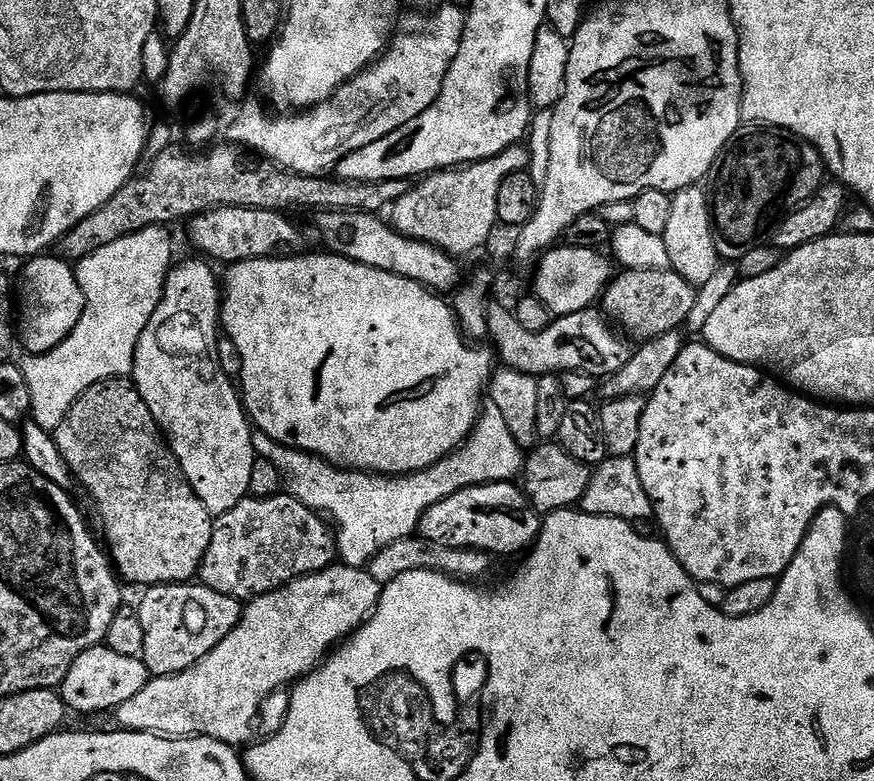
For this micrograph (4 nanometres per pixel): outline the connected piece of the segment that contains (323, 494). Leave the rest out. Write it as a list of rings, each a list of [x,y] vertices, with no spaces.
[[[491,402],[481,407],[480,416],[472,428],[472,433],[455,452],[449,454],[445,460],[439,460],[433,468],[427,468],[425,472],[412,472],[409,476],[382,476],[338,468],[321,460],[318,456],[295,448],[285,448],[277,440],[271,440],[265,432],[253,431],[252,445],[259,459],[274,462],[274,466],[280,471],[287,495],[293,496],[295,500],[311,508],[313,512],[323,514],[331,521],[336,531],[336,551],[339,563],[346,565],[350,570],[367,569],[369,562],[375,560],[382,550],[407,541],[407,536],[411,532],[413,535],[419,529],[422,514],[426,514],[430,506],[438,506],[438,502],[450,498],[450,494],[458,494],[458,490],[466,490],[483,484],[507,484],[515,481],[523,473],[526,459],[525,449],[520,448],[518,442],[514,440],[505,419],[502,418],[501,411]]]

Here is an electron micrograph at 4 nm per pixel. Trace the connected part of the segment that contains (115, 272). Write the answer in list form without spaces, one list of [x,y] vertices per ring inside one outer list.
[[[153,226],[126,238],[118,238],[118,242],[102,246],[98,251],[82,257],[75,265],[76,285],[79,286],[82,297],[80,321],[54,350],[40,356],[28,354],[23,357],[25,360],[22,360],[26,386],[30,386],[32,399],[30,416],[42,430],[55,433],[66,414],[75,406],[76,399],[86,390],[90,390],[90,386],[101,384],[103,380],[131,377],[142,330],[146,330],[150,318],[154,318],[154,310],[158,310],[158,302],[164,293],[164,283],[174,267],[168,232],[167,227]]]

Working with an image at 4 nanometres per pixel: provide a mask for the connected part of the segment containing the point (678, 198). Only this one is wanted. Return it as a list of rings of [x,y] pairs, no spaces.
[[[703,187],[684,188],[672,196],[670,218],[663,237],[666,242],[666,250],[670,254],[671,271],[677,272],[682,278],[686,278],[686,282],[690,282],[694,286],[705,284],[712,277],[718,267],[716,233],[712,226],[712,210],[708,206],[708,194]]]

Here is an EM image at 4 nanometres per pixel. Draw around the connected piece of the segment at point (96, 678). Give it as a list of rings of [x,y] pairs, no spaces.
[[[106,646],[88,648],[77,651],[71,657],[66,678],[58,689],[64,700],[64,707],[69,713],[81,712],[84,716],[92,716],[95,712],[108,712],[120,708],[122,702],[130,702],[141,690],[148,685],[150,673],[144,665],[143,659],[138,656],[114,654]]]

